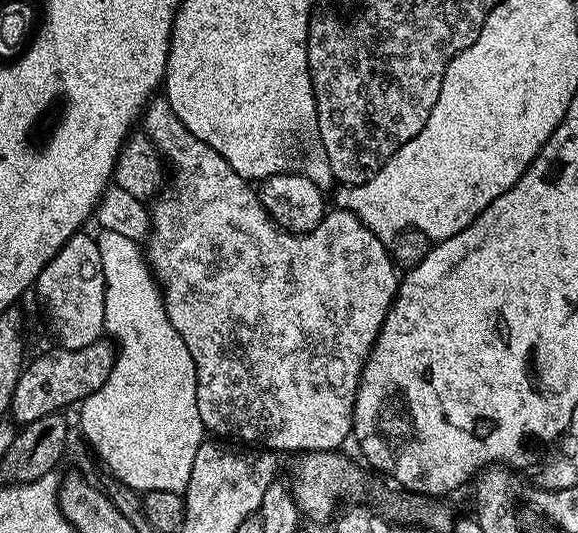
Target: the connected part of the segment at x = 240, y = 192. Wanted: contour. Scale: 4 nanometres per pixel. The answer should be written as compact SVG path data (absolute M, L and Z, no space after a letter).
M155 99L155 100L152 100L152 101L151 101L151 102L150 102L150 104L148 104L148 106L147 106L147 108L146 108L146 109L144 109L144 110L143 110L143 116L142 116L142 118L141 118L141 129L142 129L142 132L144 132L144 133L146 133L146 135L147 135L147 138L148 138L148 139L150 139L150 141L151 141L151 142L152 142L152 143L154 143L154 145L155 145L155 148L156 148L156 149L158 149L158 150L159 150L159 152L160 152L160 154L162 154L162 156L163 156L163 157L164 157L164 158L165 158L165 161L166 161L166 164L167 164L167 165L168 165L168 166L169 166L169 184L168 184L168 185L167 185L167 186L166 186L166 188L164 188L164 189L163 189L163 190L162 190L162 192L160 192L160 193L159 193L159 194L158 194L158 196L156 196L156 197L155 197L155 198L154 198L154 201L153 201L153 204L155 204L155 206L154 206L154 205L153 205L153 204L152 204L152 205L151 205L151 206L150 206L150 209L149 209L149 214L150 214L150 216L151 216L151 231L150 231L150 234L149 234L149 236L148 236L148 237L147 237L147 238L146 238L146 241L145 241L145 256L146 256L146 258L147 258L147 263L148 263L148 265L150 265L150 266L151 266L151 271L152 271L152 273L154 273L154 275L155 275L155 279L156 279L156 281L158 281L158 282L159 282L159 287L160 287L160 290L161 290L161 292L162 292L162 294L163 294L163 302L164 302L164 303L165 303L165 307L166 307L166 308L167 308L167 314L168 314L168 315L169 315L169 323L173 323L173 327L174 327L174 328L175 328L175 330L176 330L176 331L177 331L177 335L181 335L181 339L185 339L185 347L189 347L189 355L193 355L193 363L194 363L194 364L195 364L195 374L196 374L196 375L197 375L197 415L201 415L201 423L202 423L202 424L203 424L203 427L204 427L204 430L206 430L206 432L207 432L207 433L208 433L208 434L211 434L211 435L214 435L214 436L215 436L215 437L216 437L216 438L219 438L219 439L233 439L233 438L229 438L229 437L236 437L236 439L237 439L237 440L239 440L239 441L237 441L237 440L235 440L235 441L236 441L236 442L239 442L239 443L245 443L245 442L241 442L241 441L256 441L256 443L257 443L257 444L259 444L259 445L257 445L257 444L255 444L255 445L256 445L256 446L259 446L259 447L266 447L266 448L267 448L267 449L268 449L268 450L272 450L272 451L280 451L280 450L279 450L279 449L299 449L299 450L298 450L298 451L310 451L310 452L313 452L313 453L316 453L316 452L317 452L317 451L329 451L329 450L330 450L330 449L334 449L334 450L338 450L338 449L339 449L339 448L340 448L340 447L343 447L343 444L345 444L345 443L346 443L346 441L349 441L349 438L350 438L350 437L351 437L351 436L352 436L352 433L353 433L353 430L352 430L352 428L351 428L351 424L352 424L352 423L353 423L353 411L354 411L354 410L355 410L355 396L356 396L356 395L357 395L357 391L358 391L358 390L359 390L359 380L360 380L360 379L361 379L361 375L362 375L362 374L363 374L363 368L364 368L364 367L365 367L365 363L366 363L366 362L367 362L367 356L368 356L368 355L370 355L370 353L371 353L371 349L372 349L372 348L373 348L373 347L374 347L374 346L375 346L375 340L376 340L376 339L377 339L377 335L378 335L378 334L379 334L379 332L380 332L380 331L381 331L381 327L382 327L382 326L383 326L383 324L384 324L384 323L385 323L385 315L386 315L386 314L387 314L387 312L388 312L388 311L389 311L389 307L390 307L390 306L391 306L391 304L392 304L392 303L393 303L393 302L394 302L394 301L395 301L395 292L397 292L397 291L398 291L398 290L399 290L399 282L400 282L400 280L401 280L401 277L400 277L400 274L399 274L399 273L398 273L398 272L397 272L397 265L396 265L396 263L395 263L395 261L394 261L394 260L393 260L393 258L392 258L392 254L391 254L391 253L390 253L390 252L389 252L389 249L388 249L388 246L387 246L387 245L386 245L386 244L385 244L385 242L383 242L383 240L382 240L382 239L381 239L381 238L379 238L379 237L378 237L378 236L377 236L377 235L373 235L373 231L369 231L369 227L365 227L365 226L364 226L364 225L363 225L363 224L361 224L361 222L359 222L359 217L358 217L358 215L357 215L357 214L356 214L356 213L353 213L353 212L351 212L351 210L350 210L350 208L347 208L347 207L343 207L343 209L335 209L335 208L332 208L332 209L331 209L331 210L330 210L330 211L328 211L328 212L326 212L326 213L324 213L324 215L323 215L323 218L322 218L322 219L321 219L321 223L320 223L320 224L319 224L319 226L318 226L318 227L317 227L317 228L316 228L316 229L315 229L315 230L314 230L314 231L313 231L313 232L311 232L311 233L297 233L297 234L293 234L293 233L288 233L288 232L286 232L286 231L284 231L284 230L282 230L282 229L280 229L280 228L279 228L279 226L278 226L278 225L276 225L276 224L275 224L275 222L274 222L274 221L272 221L272 220L271 220L271 218L270 218L270 217L268 217L268 216L267 216L267 212L266 212L266 211L265 211L265 207L264 207L264 206L263 206L263 205L262 205L262 204L261 204L261 203L260 203L260 201L259 201L259 195L258 195L258 192L256 192L256 190L255 190L255 189L254 189L254 188L253 188L253 185L252 185L252 182L250 182L250 181L248 181L248 180L247 180L247 178L246 178L246 177L242 177L242 176L241 176L241 175L237 175L237 171L233 171L233 167L229 167L229 163L225 163L225 159L224 159L224 158L223 158L223 157L222 157L222 156L221 156L221 155L217 155L217 151L213 151L213 147L209 147L209 145L208 145L208 144L207 144L207 143L201 143L201 139L197 139L197 137L196 137L196 136L195 136L195 135L193 135L193 133L192 133L192 132L191 132L191 131L189 131L189 127L185 127L185 126L184 126L184 125L183 125L183 124L182 124L182 123L181 123L181 119L177 119L177 115L173 115L173 107L169 107L169 103L168 103L168 102L167 102L167 100L166 100L166 99Z

